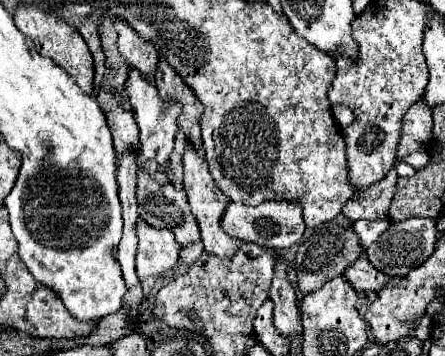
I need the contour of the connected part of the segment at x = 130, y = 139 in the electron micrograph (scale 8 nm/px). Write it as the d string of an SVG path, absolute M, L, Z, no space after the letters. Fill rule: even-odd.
M103 86L97 94L97 102L101 106L101 110L107 114L107 122L109 122L109 130L113 134L113 144L117 152L123 150L135 150L135 154L141 154L139 148L139 128L135 126L135 118L133 114L125 112L109 94L109 88Z

